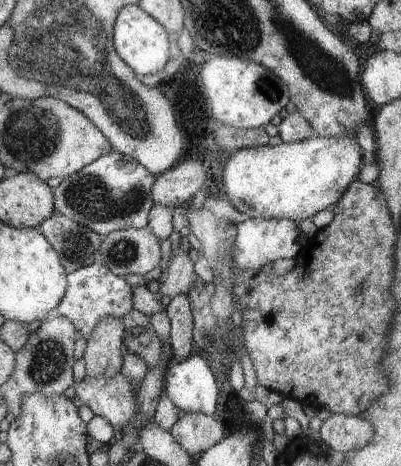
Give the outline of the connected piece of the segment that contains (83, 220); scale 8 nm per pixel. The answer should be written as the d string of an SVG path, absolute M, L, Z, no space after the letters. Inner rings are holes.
M112 150L75 172L74 176L62 180L62 184L52 190L54 210L101 237L120 229L148 227L149 212L154 203L151 190L156 177L137 160ZM88 184L96 190L88 190Z

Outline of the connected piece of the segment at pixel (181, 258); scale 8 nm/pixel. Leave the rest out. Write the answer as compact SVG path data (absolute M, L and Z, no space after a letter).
M179 248L173 250L168 258L168 278L161 285L156 285L156 291L173 299L176 295L188 295L191 288L199 280L194 271L194 262L188 257L188 253Z

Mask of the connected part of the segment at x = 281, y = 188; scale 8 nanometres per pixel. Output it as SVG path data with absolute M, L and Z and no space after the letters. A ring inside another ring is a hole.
M315 135L295 143L240 149L231 154L224 167L222 173L224 190L232 206L240 212L246 212L250 217L290 219L300 222L338 202L343 192L346 192L348 185L357 179L358 171L364 160L362 151L356 138L343 139Z

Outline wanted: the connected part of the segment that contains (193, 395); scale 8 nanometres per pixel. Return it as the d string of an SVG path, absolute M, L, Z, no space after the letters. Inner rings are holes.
M192 353L187 360L170 364L165 370L163 386L169 399L182 413L215 415L214 412L216 412L216 406L218 406L218 384L216 384L212 370L206 364L206 360L198 354Z

